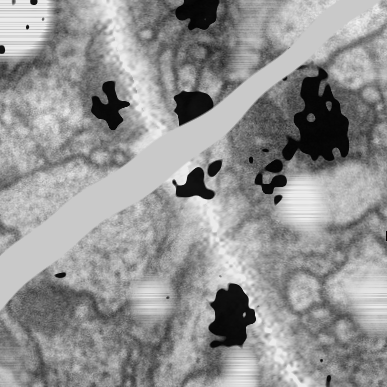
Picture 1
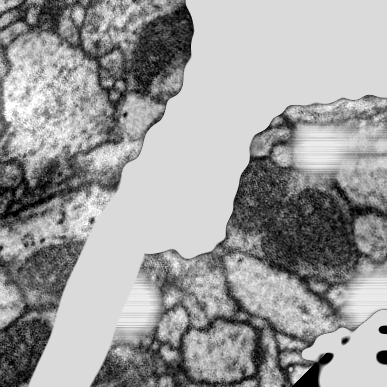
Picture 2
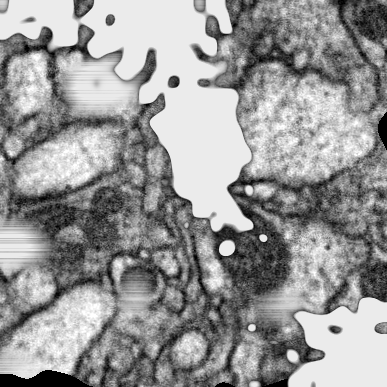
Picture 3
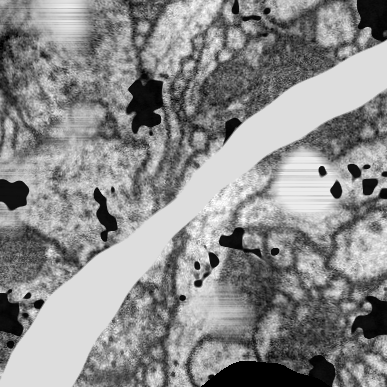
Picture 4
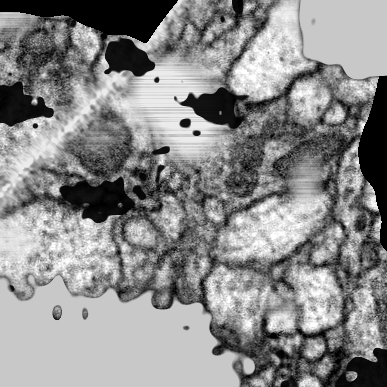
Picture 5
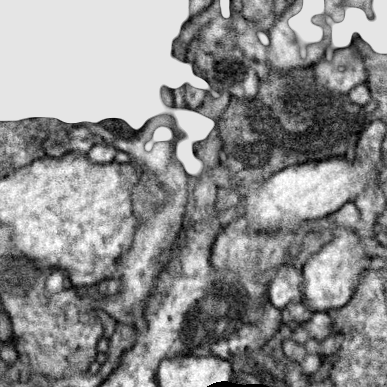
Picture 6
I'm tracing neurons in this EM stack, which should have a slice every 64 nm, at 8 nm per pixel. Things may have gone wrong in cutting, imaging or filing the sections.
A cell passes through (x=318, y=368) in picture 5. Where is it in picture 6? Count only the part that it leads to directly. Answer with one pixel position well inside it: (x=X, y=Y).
(x=329, y=347)

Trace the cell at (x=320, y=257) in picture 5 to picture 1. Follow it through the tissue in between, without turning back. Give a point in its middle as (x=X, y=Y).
(x=321, y=267)

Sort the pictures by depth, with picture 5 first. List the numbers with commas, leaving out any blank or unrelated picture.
5, 3, 6, 1, 2, 4

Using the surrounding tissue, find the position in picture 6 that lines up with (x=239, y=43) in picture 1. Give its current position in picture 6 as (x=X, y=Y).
(x=244, y=53)

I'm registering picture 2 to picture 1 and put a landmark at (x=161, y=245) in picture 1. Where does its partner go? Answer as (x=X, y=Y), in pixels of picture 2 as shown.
(x=79, y=154)

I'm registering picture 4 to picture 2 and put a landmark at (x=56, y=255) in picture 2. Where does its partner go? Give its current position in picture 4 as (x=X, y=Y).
(x=227, y=289)

